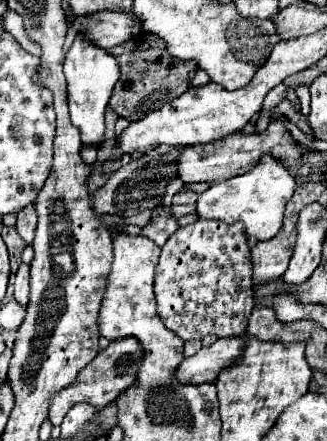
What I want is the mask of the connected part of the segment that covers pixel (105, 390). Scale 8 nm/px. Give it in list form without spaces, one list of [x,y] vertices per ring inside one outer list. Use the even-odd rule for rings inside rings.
[[[125,337],[125,339],[119,339],[119,341],[111,341],[109,347],[99,351],[99,355],[79,373],[77,381],[71,387],[67,387],[67,391],[61,391],[59,395],[55,395],[55,399],[51,399],[49,421],[53,425],[61,425],[65,413],[77,403],[89,403],[95,409],[107,407],[107,403],[115,401],[115,397],[121,391],[125,391],[129,385],[133,385],[137,381],[137,373],[139,373],[141,363],[143,363],[143,349],[141,349],[141,345],[135,337]]]

